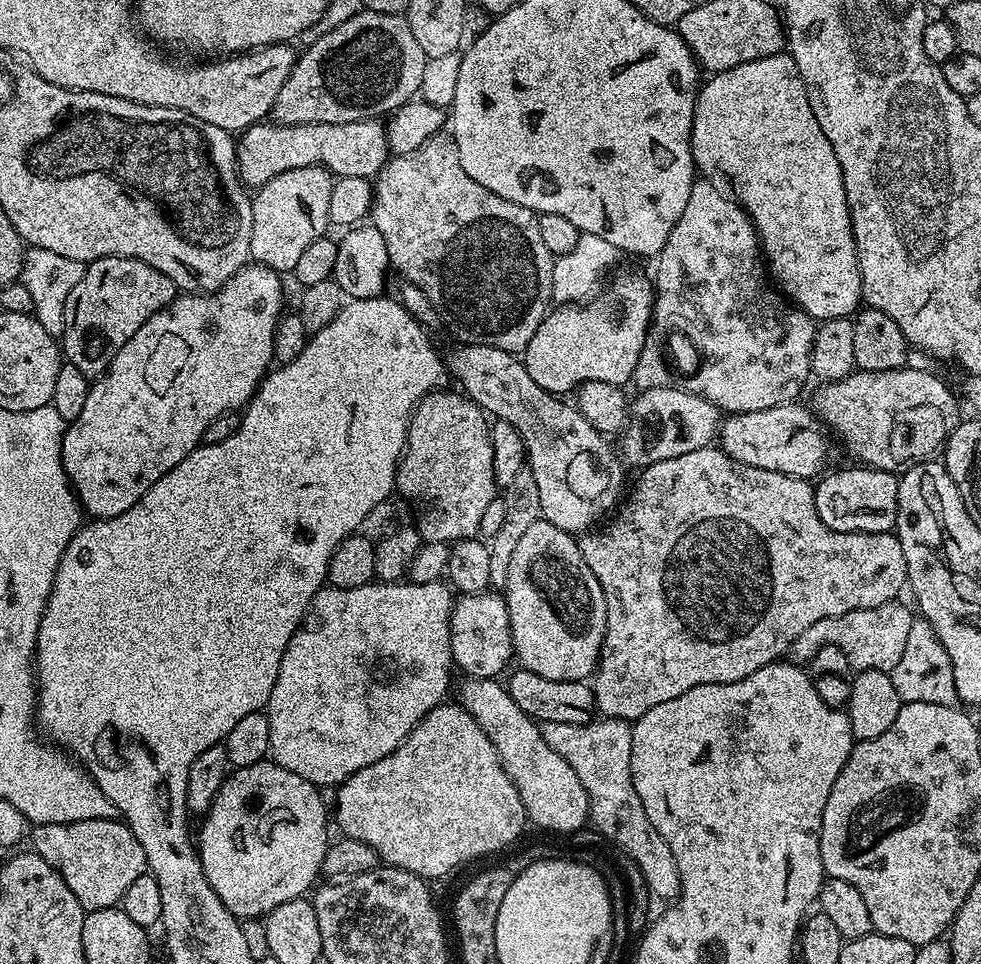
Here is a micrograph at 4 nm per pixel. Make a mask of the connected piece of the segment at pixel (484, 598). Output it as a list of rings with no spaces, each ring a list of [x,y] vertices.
[[[489,590],[469,596],[461,595],[452,605],[450,630],[452,663],[459,671],[461,668],[465,672],[465,677],[473,680],[490,680],[499,677],[499,672],[508,663],[513,663],[510,614],[508,604],[499,591]]]

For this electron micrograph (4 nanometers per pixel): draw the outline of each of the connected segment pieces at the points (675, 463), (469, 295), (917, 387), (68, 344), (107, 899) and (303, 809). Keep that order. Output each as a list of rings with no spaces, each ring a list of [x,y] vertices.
[[[719,446],[690,450],[690,454],[678,454],[678,458],[654,462],[637,476],[640,477],[632,493],[630,488],[626,496],[629,504],[625,503],[599,530],[589,530],[578,540],[582,558],[586,558],[586,566],[594,570],[594,578],[598,578],[606,598],[604,645],[590,680],[596,711],[601,717],[634,722],[642,718],[646,710],[654,710],[654,706],[670,702],[670,698],[678,698],[678,694],[686,694],[686,690],[694,690],[694,686],[738,682],[754,674],[754,670],[762,670],[762,666],[777,663],[781,659],[780,648],[791,649],[802,630],[810,630],[814,622],[822,622],[822,618],[834,618],[850,610],[882,606],[897,599],[900,591],[905,591],[908,583],[906,554],[902,554],[902,542],[892,532],[839,532],[830,530],[830,526],[821,520],[815,521],[816,528],[808,528],[808,516],[810,520],[816,514],[816,493],[809,481],[774,470],[746,466],[730,458]]]
[[[447,131],[430,138],[411,154],[389,159],[374,180],[370,224],[386,242],[389,265],[425,292],[461,343],[521,353],[550,310],[556,258],[544,243],[539,215],[526,206],[498,198],[486,186],[478,186],[462,170],[456,139]]]
[[[908,367],[881,372],[854,370],[841,380],[821,383],[820,389],[812,396],[810,407],[822,425],[832,424],[840,435],[845,450],[856,459],[853,461],[896,474],[911,468],[913,464],[923,464],[924,461],[933,459],[943,449],[949,434],[957,426],[959,414],[956,396],[935,374],[932,370]]]
[[[104,256],[100,260],[91,261],[82,274],[82,282],[70,290],[70,298],[66,298],[66,330],[62,337],[62,356],[67,363],[78,366],[82,374],[89,378],[101,376],[108,363],[126,346],[126,342],[154,315],[162,310],[171,300],[176,299],[177,289],[169,285],[168,278],[158,270],[146,266],[141,260],[131,260],[121,256]]]
[[[91,816],[78,822],[35,824],[30,828],[31,849],[62,874],[86,912],[115,907],[127,887],[147,873],[142,844],[125,821],[116,820]]]
[[[261,762],[254,766],[246,766],[245,768],[229,771],[214,798],[214,802],[208,807],[207,812],[203,813],[201,820],[204,821],[200,824],[200,832],[198,828],[198,851],[202,862],[202,870],[206,874],[210,886],[214,886],[214,894],[218,894],[218,898],[222,898],[226,910],[230,910],[230,914],[234,914],[237,918],[267,917],[268,913],[278,906],[282,906],[282,902],[301,899],[307,893],[304,891],[308,887],[311,889],[317,883],[316,875],[318,877],[321,875],[324,867],[324,855],[330,843],[330,835],[328,836],[330,812],[322,804],[322,799],[319,798],[319,787],[311,784],[306,778],[298,778],[298,774],[290,774],[290,770],[278,766],[275,762]]]

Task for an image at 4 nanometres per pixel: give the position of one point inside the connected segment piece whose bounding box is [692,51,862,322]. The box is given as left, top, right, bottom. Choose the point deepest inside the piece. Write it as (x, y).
(753, 123)

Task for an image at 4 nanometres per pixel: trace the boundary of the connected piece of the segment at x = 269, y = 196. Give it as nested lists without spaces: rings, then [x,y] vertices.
[[[315,164],[298,170],[286,170],[286,174],[278,174],[278,178],[270,178],[270,182],[255,189],[252,196],[251,259],[277,274],[295,270],[302,250],[329,231],[333,183],[332,173]]]

